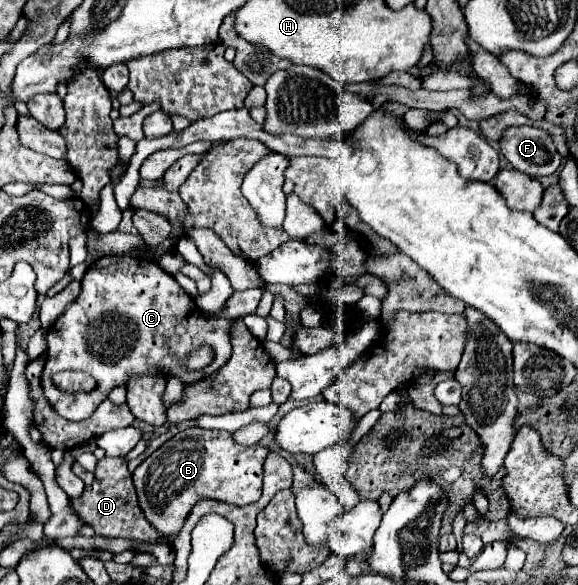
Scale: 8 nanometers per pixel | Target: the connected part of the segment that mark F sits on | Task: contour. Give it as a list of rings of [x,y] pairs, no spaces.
[[[510,126],[498,144],[512,168],[532,178],[548,176],[562,164],[562,156],[556,150],[552,136],[542,128]]]

